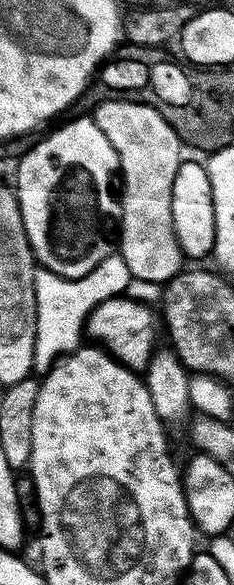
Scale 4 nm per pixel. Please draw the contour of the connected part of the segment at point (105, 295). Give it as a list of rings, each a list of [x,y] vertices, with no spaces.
[[[110,254],[93,272],[80,278],[62,278],[51,270],[40,269],[35,276],[37,292],[37,340],[35,357],[40,371],[46,372],[65,354],[79,349],[85,338],[87,318],[98,306],[110,298],[118,298],[133,279],[123,255]]]

